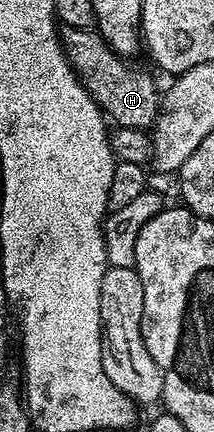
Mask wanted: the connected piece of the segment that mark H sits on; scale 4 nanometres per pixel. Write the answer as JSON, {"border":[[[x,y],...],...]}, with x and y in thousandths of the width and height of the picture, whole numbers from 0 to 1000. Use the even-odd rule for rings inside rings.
{"border":[[[299,65],[285,88],[341,162],[397,208],[551,296],[664,303],[710,296],[752,255],[752,206],[687,167],[612,153],[621,148],[551,127],[444,67]]]}

